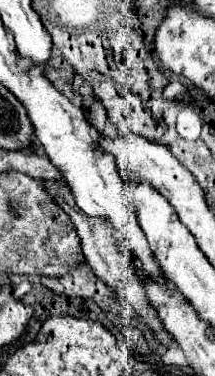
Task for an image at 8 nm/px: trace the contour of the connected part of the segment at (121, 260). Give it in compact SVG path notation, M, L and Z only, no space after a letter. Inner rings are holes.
M41 179L41 185L43 189L53 197L53 201L71 217L79 237L81 237L81 247L83 247L83 255L85 255L85 261L93 267L93 271L97 271L97 277L105 283L109 283L113 289L115 289L115 297L121 305L129 305L133 311L137 311L141 315L141 319L145 323L149 323L149 327L153 329L155 337L163 343L163 345L171 345L171 335L165 331L165 327L161 327L159 319L157 319L157 311L153 311L153 307L147 303L145 299L145 287L141 287L141 281L133 275L133 265L129 263L129 259L125 259L117 249L115 249L115 231L109 223L105 223L103 217L91 217L87 213L83 213L77 203L75 203L75 197L69 189L67 183L63 181L49 181L49 179Z

